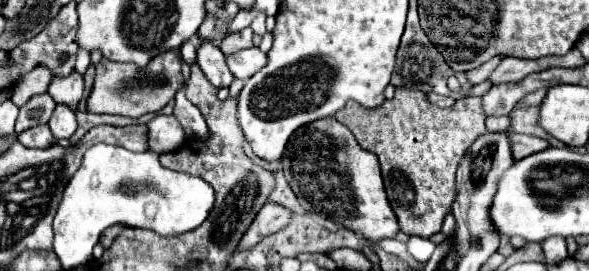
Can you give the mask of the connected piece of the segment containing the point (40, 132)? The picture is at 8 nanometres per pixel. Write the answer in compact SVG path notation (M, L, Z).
M35 126L35 128L29 128L25 132L21 132L17 136L17 140L27 146L27 148L47 148L51 144L55 144L55 138L49 130L49 126Z

